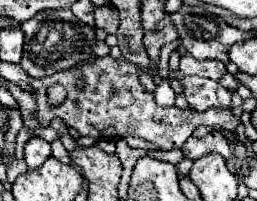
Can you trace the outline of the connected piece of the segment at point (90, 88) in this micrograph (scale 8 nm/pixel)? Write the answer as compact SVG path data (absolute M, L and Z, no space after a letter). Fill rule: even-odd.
M90 56L90 60L86 60L86 64L78 64L78 68L70 68L48 78L30 78L36 100L36 120L42 128L46 128L58 118L66 126L78 130L80 136L92 136L96 140L138 136L158 144L162 150L180 148L202 124L236 132L240 120L232 114L232 108L208 108L208 112L196 112L192 108L180 110L176 106L162 108L154 102L154 94L142 88L140 74L142 70L136 64L130 64L126 58L116 60L112 56ZM80 80L84 80L84 84L80 84ZM52 84L62 84L68 90L66 102L58 108L50 108L46 100L46 88Z

